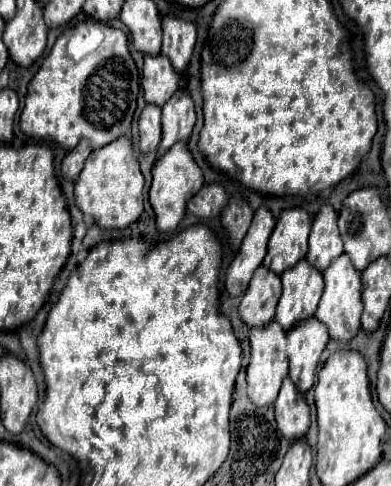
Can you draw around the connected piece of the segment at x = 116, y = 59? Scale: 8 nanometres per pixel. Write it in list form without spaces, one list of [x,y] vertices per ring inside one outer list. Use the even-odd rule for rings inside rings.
[[[87,18],[69,26],[51,48],[49,56],[43,60],[39,72],[33,76],[25,96],[25,108],[21,112],[21,130],[31,138],[53,140],[63,148],[71,150],[81,138],[89,138],[95,146],[105,146],[113,138],[125,136],[131,130],[133,112],[139,94],[139,72],[129,52],[127,34],[119,28],[103,24],[99,20]]]

